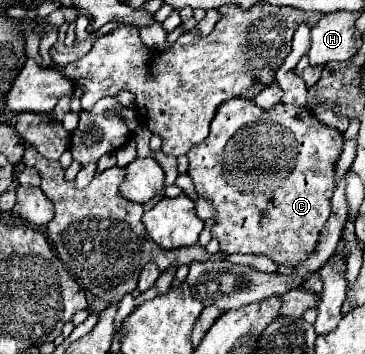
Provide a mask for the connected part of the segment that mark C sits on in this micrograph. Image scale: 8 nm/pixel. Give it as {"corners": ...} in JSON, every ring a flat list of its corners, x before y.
{"corners":[[233,97,219,105,209,137,191,147,189,177,197,193,215,207,215,225,211,235,219,241,221,253,267,255,275,263,295,267,313,249,319,231,331,215,331,195,335,189,333,167,343,149,341,131,319,123,305,107,279,103,273,109,261,109,251,99]]}

